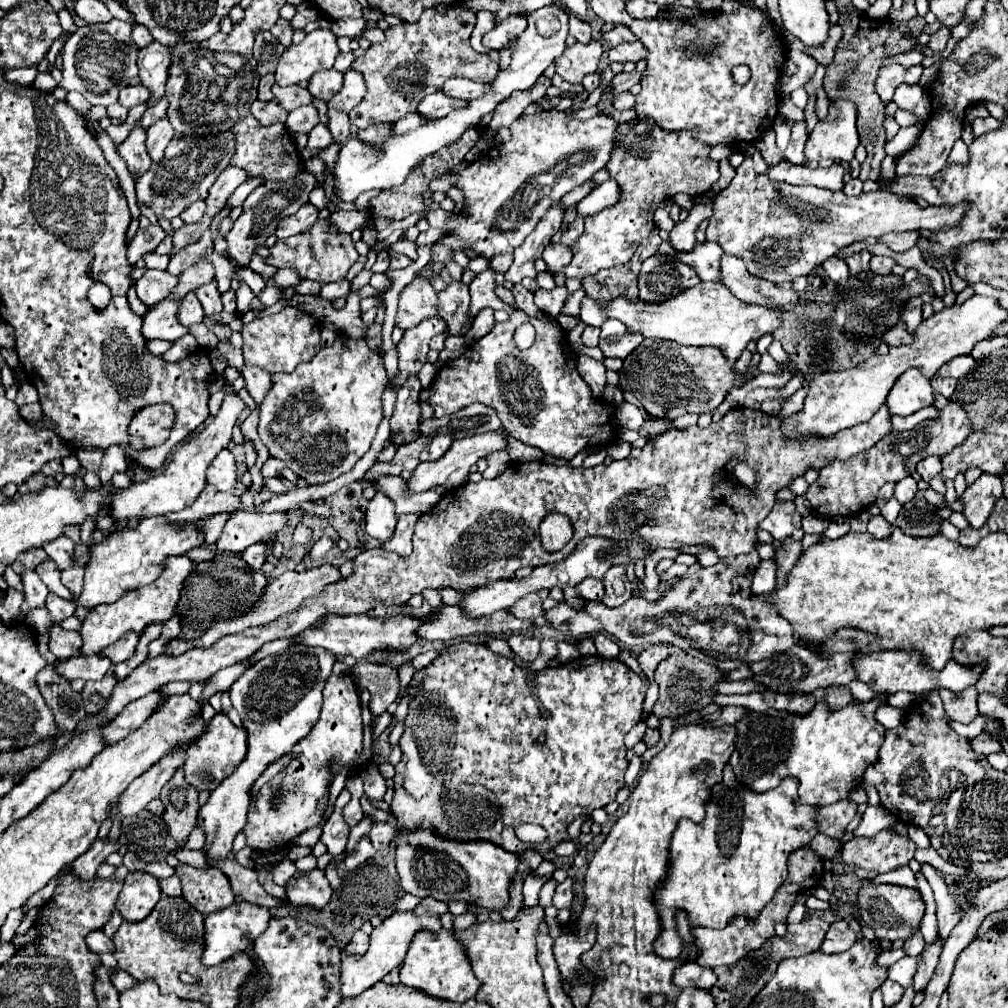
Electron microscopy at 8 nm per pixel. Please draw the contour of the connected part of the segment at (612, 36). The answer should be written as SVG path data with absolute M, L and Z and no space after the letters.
M617 24L613 30L605 32L603 38L605 38L605 42L607 42L609 46L617 46L617 44L623 44L623 42L633 42L633 40L637 40L637 36L631 34L631 30L629 30L627 26L623 26L623 24Z

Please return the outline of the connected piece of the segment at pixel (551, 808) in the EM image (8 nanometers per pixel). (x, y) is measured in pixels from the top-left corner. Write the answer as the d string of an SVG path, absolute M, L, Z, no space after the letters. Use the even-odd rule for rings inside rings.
M453 644L447 646L439 652L439 656L425 666L423 670L415 672L413 684L409 684L409 712L405 718L405 730L399 740L401 748L401 762L395 766L395 796L393 796L393 816L395 816L395 826L399 832L415 830L415 828L435 828L443 838L451 838L457 842L467 842L467 840L477 840L479 836L491 836L491 842L501 846L507 852L523 854L525 850L535 850L539 854L549 852L553 846L559 842L567 840L567 826L581 814L591 814L597 808L607 806L609 802L615 800L615 794L619 788L625 786L625 770L627 770L627 760L625 760L625 744L623 738L625 734L643 718L643 700L649 688L649 680L641 678L635 674L631 668L627 668L619 660L605 660L599 656L581 656L577 660L571 660L567 664L561 664L557 668L545 668L537 672L537 696L529 692L529 686L525 684L525 670L515 666L513 660L503 658L501 654L491 652L483 644ZM545 734L545 742L539 744L537 736ZM519 824L539 824L547 830L547 840L543 844L523 844L515 836L515 826Z

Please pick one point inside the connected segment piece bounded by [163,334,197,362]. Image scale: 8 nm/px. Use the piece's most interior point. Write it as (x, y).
(183, 346)

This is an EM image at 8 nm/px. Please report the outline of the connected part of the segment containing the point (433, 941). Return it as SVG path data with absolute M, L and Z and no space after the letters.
M441 930L437 934L431 934L431 932L415 934L415 940L411 942L411 948L399 970L399 980L407 988L419 990L433 998L459 1002L459 1004L473 998L479 988L479 980L471 972L467 954L463 952L461 944L453 938L453 934L447 930Z

